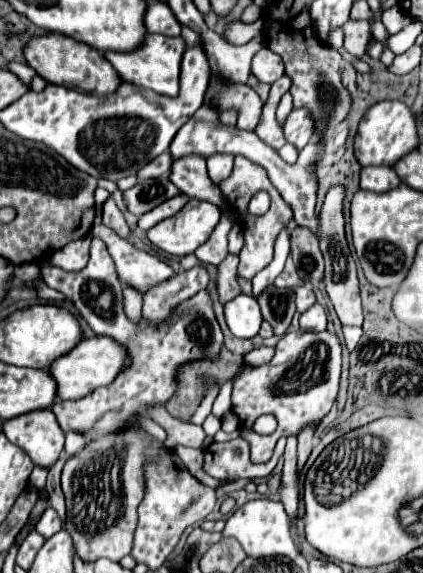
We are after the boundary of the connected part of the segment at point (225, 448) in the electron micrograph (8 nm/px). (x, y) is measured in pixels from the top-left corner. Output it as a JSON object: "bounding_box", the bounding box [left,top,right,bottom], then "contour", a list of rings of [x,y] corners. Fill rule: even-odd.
{"bounding_box":[203,437,285,481],"contour":[[[237,437],[233,441],[225,443],[211,443],[205,449],[205,459],[203,459],[203,471],[219,481],[229,481],[229,479],[257,479],[257,477],[269,477],[271,471],[275,469],[279,457],[283,455],[285,449],[285,439],[279,439],[273,457],[267,463],[255,465],[249,459],[247,451],[247,441],[243,437]],[[235,449],[239,449],[239,455],[235,455]]]}

